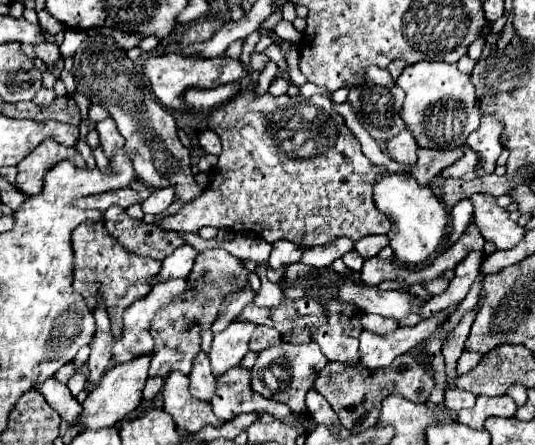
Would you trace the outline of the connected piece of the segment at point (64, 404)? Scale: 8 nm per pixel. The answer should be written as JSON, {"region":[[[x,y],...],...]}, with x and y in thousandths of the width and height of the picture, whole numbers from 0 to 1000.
{"region":[[[93,847],[79,865],[71,865],[71,879],[86,892],[90,910],[97,919],[105,919],[123,951],[131,951],[131,955],[146,951],[146,937],[153,928],[153,910],[135,892],[135,883],[127,879],[123,865],[116,865],[101,847]]]}

